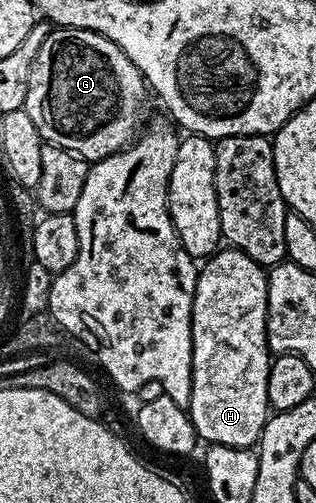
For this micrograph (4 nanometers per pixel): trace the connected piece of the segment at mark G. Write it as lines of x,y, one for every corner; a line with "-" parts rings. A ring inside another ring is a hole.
53,27
47,33
27,81
27,97
23,110
35,121
42,140
59,145
90,161
105,159
121,151
138,138
137,126
141,123
141,106
147,96
147,84
141,70
107,37
87,29

